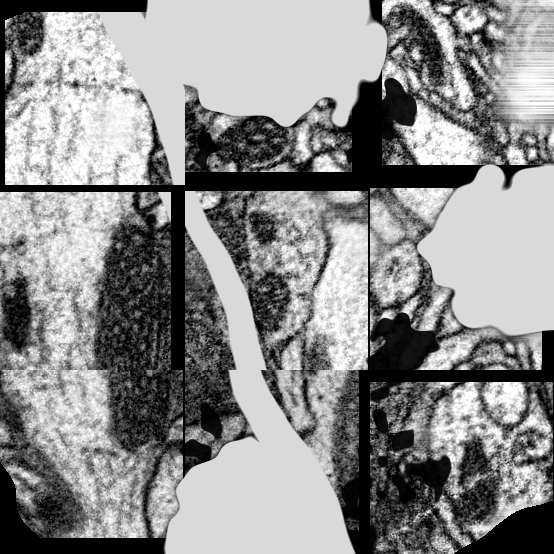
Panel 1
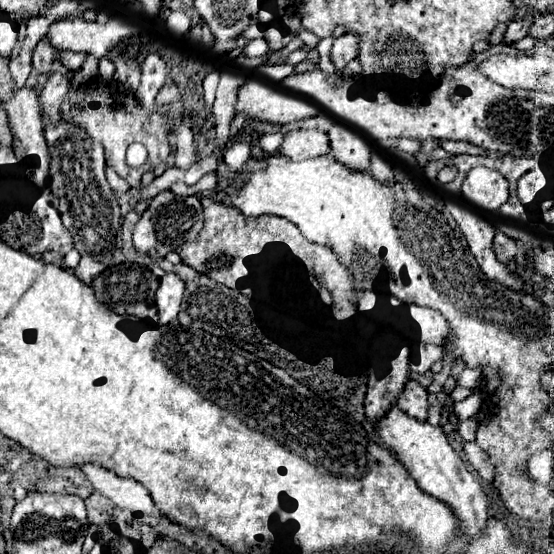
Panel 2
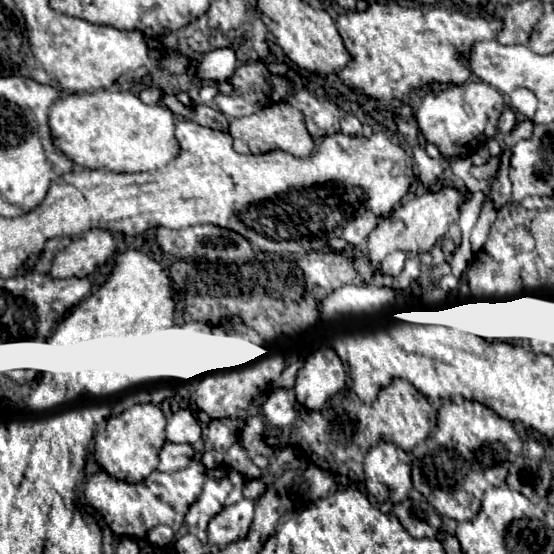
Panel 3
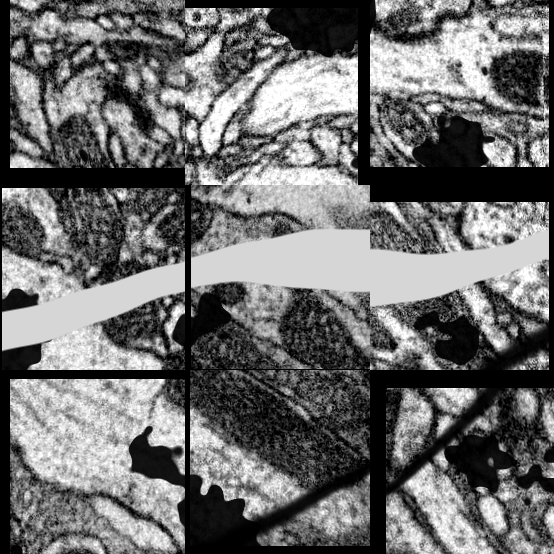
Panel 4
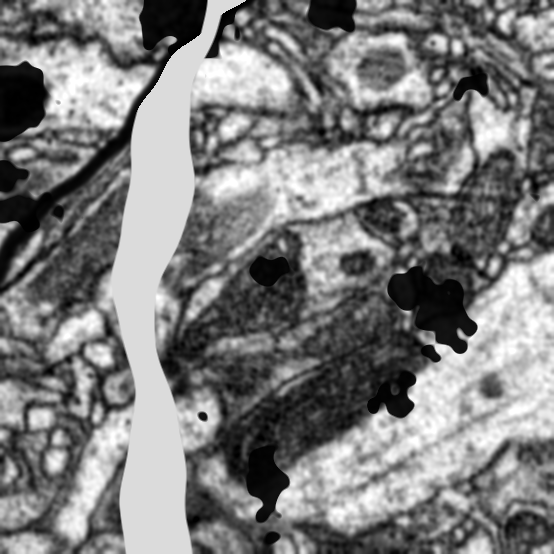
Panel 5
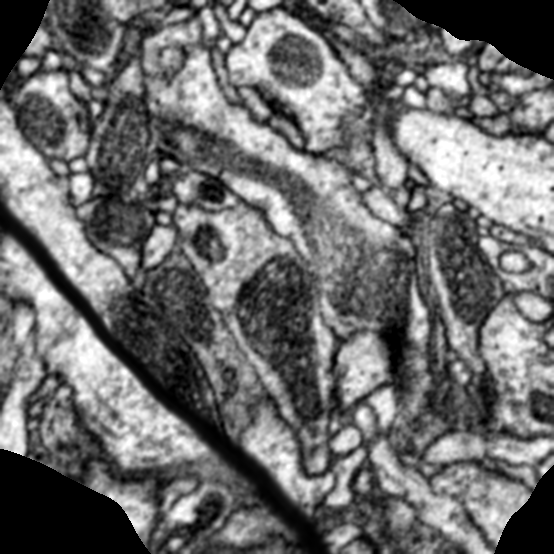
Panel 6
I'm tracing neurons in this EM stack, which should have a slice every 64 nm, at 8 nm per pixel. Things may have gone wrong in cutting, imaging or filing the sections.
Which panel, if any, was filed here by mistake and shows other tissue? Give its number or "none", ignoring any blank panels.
3

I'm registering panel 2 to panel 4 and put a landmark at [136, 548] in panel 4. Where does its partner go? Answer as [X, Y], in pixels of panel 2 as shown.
[115, 508]

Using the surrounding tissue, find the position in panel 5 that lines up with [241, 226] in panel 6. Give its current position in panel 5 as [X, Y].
[338, 231]

